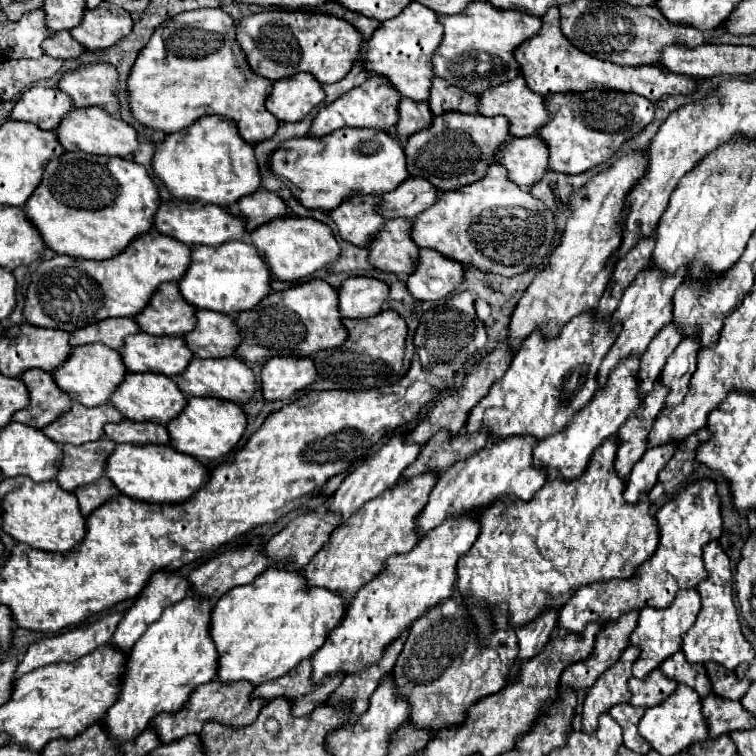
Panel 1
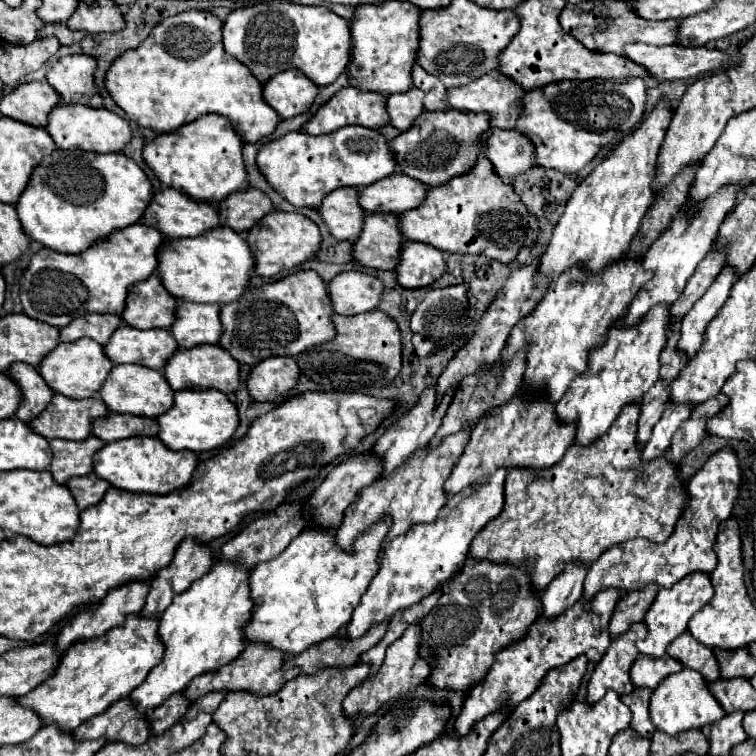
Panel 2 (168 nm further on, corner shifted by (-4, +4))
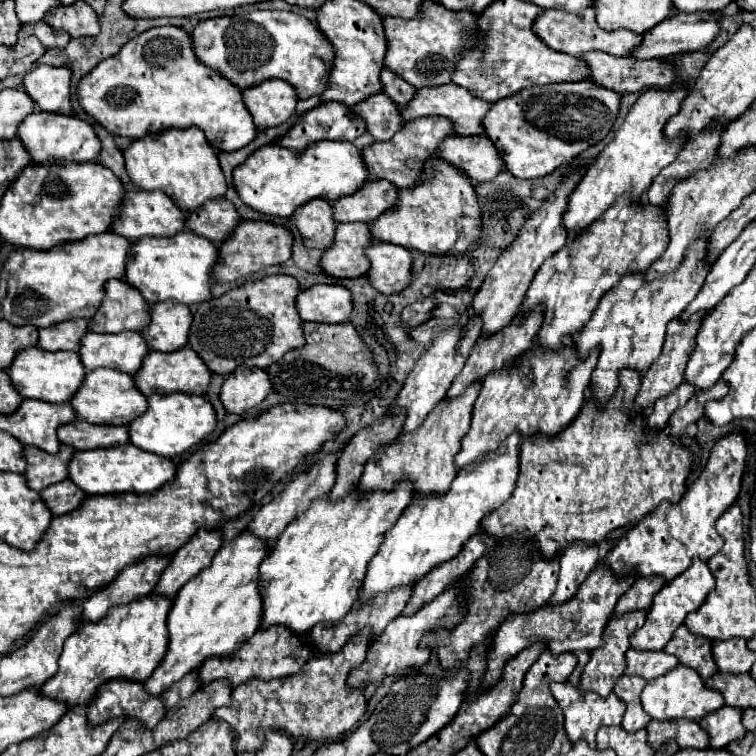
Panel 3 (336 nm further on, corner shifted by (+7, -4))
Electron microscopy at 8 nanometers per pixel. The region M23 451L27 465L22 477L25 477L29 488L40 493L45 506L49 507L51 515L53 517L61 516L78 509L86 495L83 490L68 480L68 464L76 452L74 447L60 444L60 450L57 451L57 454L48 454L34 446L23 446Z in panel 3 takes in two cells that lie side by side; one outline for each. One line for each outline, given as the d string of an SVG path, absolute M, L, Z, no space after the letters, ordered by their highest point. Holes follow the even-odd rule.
M60 444L57 454L48 454L34 446L23 446L26 468L22 477L29 488L41 492L48 486L68 479L68 464L76 452L74 447Z
M68 479L48 486L41 490L40 495L53 517L65 515L78 509L86 497L85 492Z

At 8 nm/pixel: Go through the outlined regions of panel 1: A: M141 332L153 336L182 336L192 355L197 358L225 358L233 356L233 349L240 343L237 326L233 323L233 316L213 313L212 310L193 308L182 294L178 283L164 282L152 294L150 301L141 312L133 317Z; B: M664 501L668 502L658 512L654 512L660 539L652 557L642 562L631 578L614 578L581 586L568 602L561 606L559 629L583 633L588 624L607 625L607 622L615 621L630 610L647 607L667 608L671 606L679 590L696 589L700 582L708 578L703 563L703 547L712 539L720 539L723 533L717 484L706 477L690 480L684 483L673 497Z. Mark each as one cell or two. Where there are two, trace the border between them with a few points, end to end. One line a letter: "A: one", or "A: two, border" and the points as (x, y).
A: two, border (196, 309), (194, 313), (195, 324), (190, 331), (182, 336)
B: one

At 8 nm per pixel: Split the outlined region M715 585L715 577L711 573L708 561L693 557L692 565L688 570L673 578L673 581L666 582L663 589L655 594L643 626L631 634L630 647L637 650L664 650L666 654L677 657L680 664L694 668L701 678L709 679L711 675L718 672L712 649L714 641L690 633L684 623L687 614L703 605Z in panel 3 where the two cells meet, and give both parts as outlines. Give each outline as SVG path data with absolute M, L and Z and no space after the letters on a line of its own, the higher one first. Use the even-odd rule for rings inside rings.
M693 557L692 565L684 573L666 582L663 589L655 594L651 607L647 610L646 620L641 628L635 630L630 637L630 647L637 650L664 650L675 631L684 625L690 612L697 610L713 592L716 585L708 561Z
M680 626L664 648L666 654L678 658L680 664L694 668L701 678L709 679L718 672L713 654L714 641L690 633L687 626Z

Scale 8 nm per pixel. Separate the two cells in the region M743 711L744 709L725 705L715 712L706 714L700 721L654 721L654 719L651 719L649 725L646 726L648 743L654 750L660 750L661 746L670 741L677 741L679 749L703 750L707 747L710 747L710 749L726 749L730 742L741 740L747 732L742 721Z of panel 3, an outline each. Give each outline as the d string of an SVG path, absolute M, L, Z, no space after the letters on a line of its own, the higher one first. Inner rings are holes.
M725 705L701 718L702 728L709 733L710 749L726 749L730 742L745 736L747 729L743 726L743 711L744 709Z
M651 719L646 730L648 743L654 750L660 750L670 741L677 741L679 749L703 750L709 747L709 733L702 728L700 721Z

